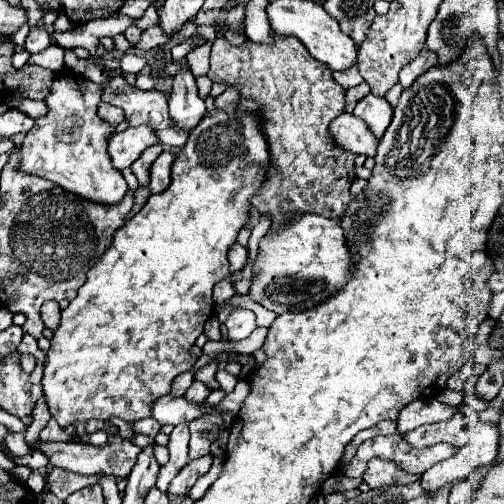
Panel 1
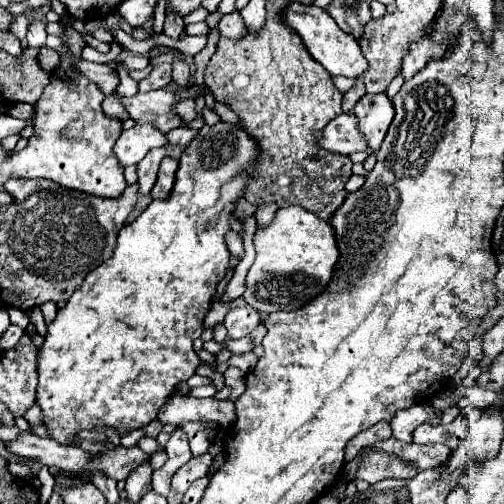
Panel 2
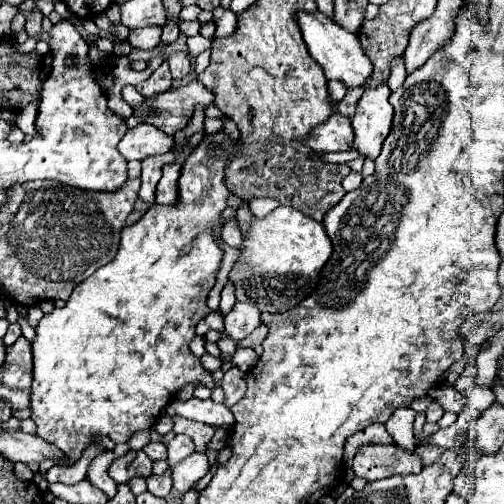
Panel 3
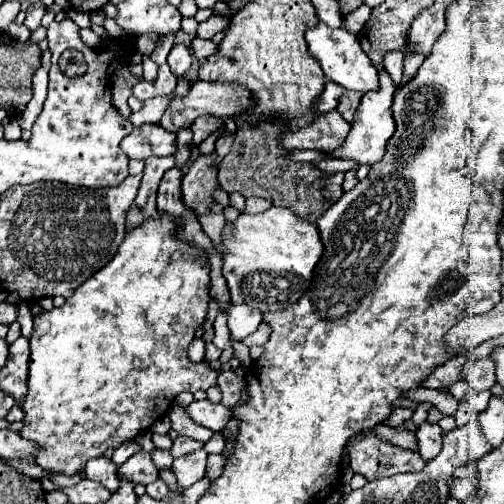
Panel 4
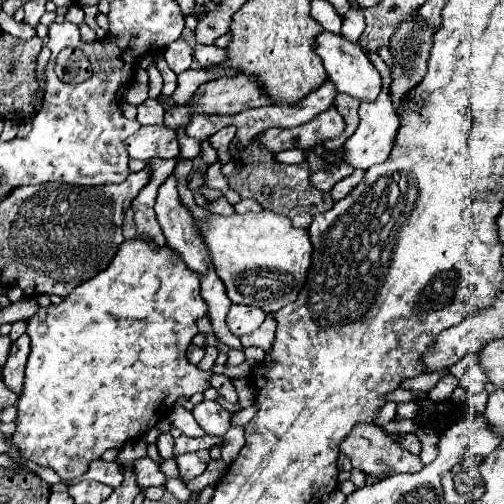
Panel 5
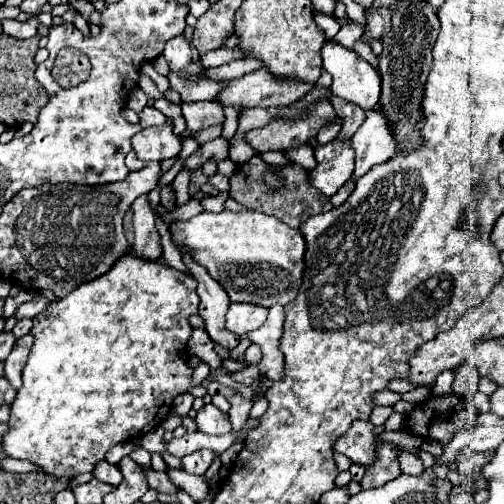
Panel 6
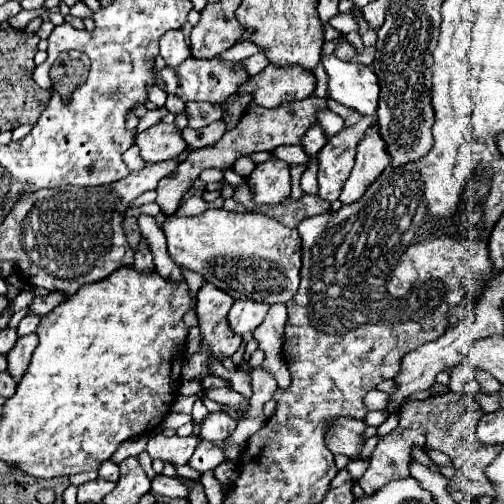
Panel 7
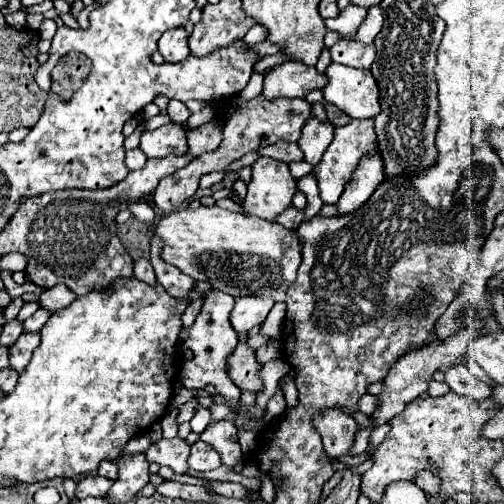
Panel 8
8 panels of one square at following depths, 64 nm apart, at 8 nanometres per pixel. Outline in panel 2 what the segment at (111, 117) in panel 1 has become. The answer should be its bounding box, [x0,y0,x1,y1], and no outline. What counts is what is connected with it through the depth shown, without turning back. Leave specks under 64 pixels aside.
[102,94,121,118]

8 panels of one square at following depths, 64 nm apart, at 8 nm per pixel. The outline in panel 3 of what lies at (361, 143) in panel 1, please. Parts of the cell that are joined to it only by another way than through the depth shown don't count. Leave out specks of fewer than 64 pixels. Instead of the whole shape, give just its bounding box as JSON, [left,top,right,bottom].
[304,112,352,152]

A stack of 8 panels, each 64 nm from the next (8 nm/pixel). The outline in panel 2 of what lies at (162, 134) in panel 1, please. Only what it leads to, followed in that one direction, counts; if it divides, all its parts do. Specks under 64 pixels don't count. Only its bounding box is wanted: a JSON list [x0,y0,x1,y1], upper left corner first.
[166,127,197,147]

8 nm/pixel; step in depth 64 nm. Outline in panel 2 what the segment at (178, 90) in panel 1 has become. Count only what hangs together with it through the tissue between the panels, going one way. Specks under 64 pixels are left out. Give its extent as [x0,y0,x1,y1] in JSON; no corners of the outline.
[172,60,196,124]

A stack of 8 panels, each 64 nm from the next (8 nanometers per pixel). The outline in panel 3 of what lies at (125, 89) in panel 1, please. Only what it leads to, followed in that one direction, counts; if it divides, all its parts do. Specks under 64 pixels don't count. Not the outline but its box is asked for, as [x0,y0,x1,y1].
[134,80,214,136]

